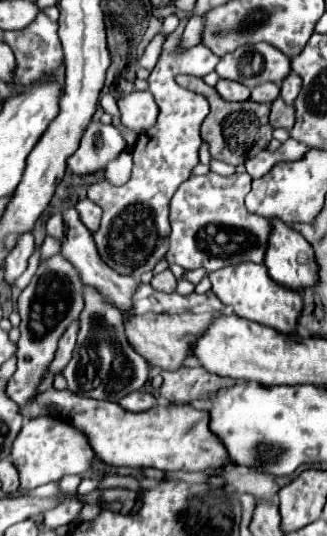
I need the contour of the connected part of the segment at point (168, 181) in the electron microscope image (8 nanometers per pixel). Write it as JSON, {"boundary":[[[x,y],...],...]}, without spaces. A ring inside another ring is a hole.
{"boundary":[[[185,20],[165,40],[163,54],[149,76],[149,90],[159,106],[159,116],[149,132],[143,132],[133,146],[133,172],[127,184],[113,186],[105,176],[93,182],[87,198],[101,206],[103,218],[97,232],[93,232],[95,246],[101,260],[119,274],[139,278],[143,272],[155,268],[165,258],[169,248],[169,202],[181,182],[191,176],[193,166],[199,162],[201,148],[201,122],[209,114],[209,102],[201,94],[193,94],[175,82],[177,74],[207,75],[214,71],[219,58],[203,44],[187,52],[177,52],[177,42],[185,28]]]}

